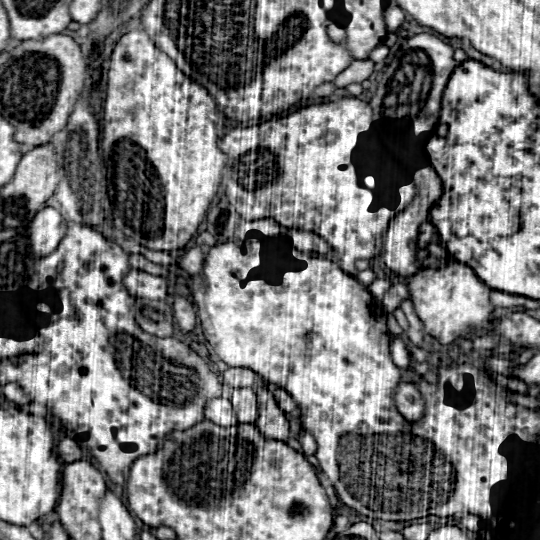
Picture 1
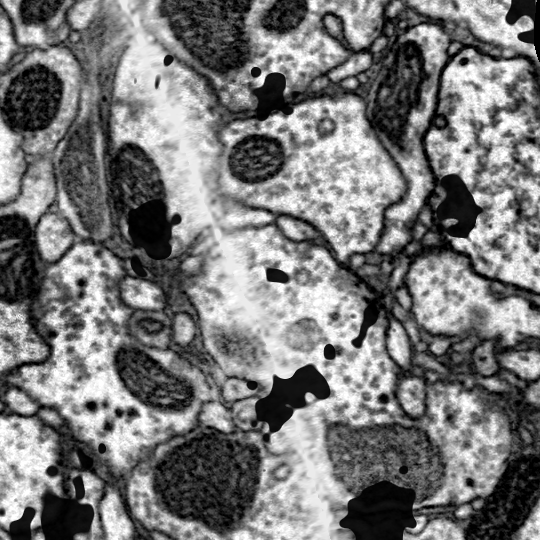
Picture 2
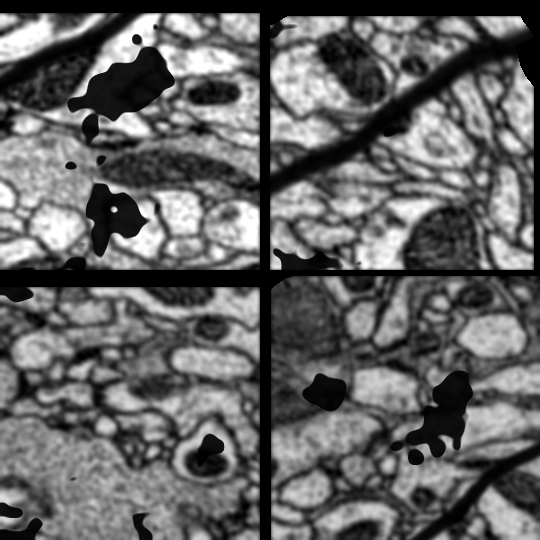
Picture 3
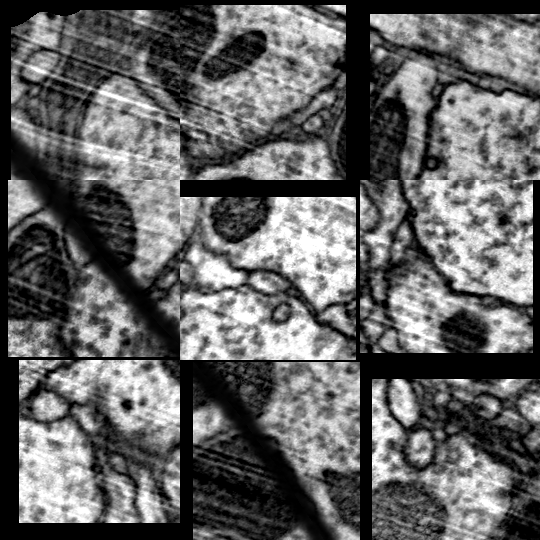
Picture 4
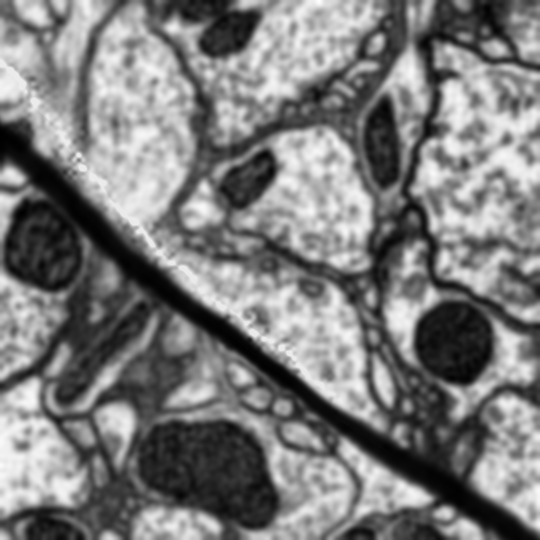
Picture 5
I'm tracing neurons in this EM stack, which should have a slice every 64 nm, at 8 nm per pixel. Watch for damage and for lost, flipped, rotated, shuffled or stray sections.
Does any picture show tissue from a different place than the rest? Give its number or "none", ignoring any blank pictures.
3

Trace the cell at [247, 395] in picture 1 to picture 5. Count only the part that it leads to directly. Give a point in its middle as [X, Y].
[259, 399]

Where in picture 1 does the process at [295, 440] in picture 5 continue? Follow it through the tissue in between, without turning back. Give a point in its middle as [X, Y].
[272, 424]

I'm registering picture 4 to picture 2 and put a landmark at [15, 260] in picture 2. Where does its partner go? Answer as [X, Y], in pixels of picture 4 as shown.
[40, 270]

